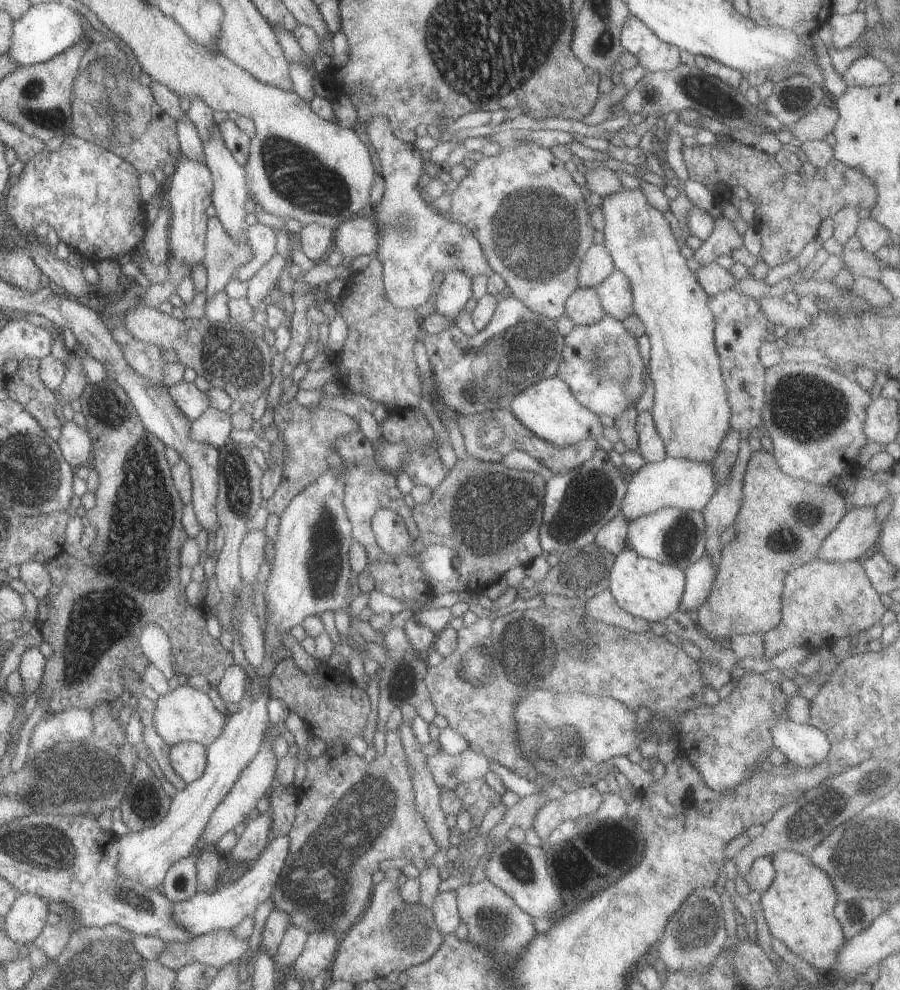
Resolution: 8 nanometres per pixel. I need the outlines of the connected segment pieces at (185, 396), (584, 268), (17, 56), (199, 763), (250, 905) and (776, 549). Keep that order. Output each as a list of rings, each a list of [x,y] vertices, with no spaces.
[[[183,379],[166,387],[166,392],[187,420],[195,420],[209,408],[206,392],[201,392],[193,383],[186,383]]]
[[[593,243],[581,257],[577,270],[577,286],[593,288],[603,278],[613,272],[613,264],[608,251],[602,244]]]
[[[59,1],[31,5],[19,18],[11,24],[11,38],[9,48],[5,56],[19,67],[42,63],[57,54],[61,54],[65,48],[71,48],[73,44],[79,44],[90,29],[77,10],[73,10]]]
[[[181,741],[170,746],[168,759],[173,774],[183,783],[189,784],[205,770],[205,749],[195,741]]]
[[[287,834],[278,836],[268,841],[265,850],[257,858],[240,871],[240,874],[227,885],[218,886],[213,892],[193,893],[183,902],[171,904],[171,916],[173,922],[189,932],[191,936],[204,935],[205,933],[217,930],[229,931],[237,926],[245,916],[252,916],[255,908],[267,900],[279,878],[279,872],[285,864],[289,838]]]
[[[761,449],[753,451],[742,476],[742,499],[733,519],[735,536],[721,549],[721,558],[705,602],[695,610],[696,626],[707,637],[724,641],[734,634],[763,634],[779,624],[781,591],[785,575],[812,560],[823,539],[837,526],[847,509],[834,487],[815,486],[783,474],[773,455]]]

